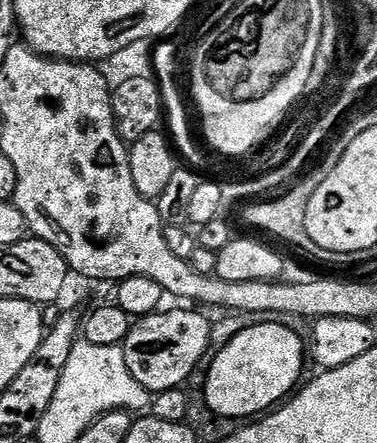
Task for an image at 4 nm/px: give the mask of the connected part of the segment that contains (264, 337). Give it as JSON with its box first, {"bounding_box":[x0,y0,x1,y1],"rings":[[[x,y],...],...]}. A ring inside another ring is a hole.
{"bounding_box":[203,325,306,420],"rings":[[[258,325],[242,330],[218,354],[208,375],[203,377],[204,400],[208,403],[209,410],[225,416],[228,420],[240,420],[243,416],[256,418],[275,409],[301,383],[300,375],[304,372],[304,356],[306,360],[305,341],[301,340],[294,330],[286,329],[285,326]]]}

